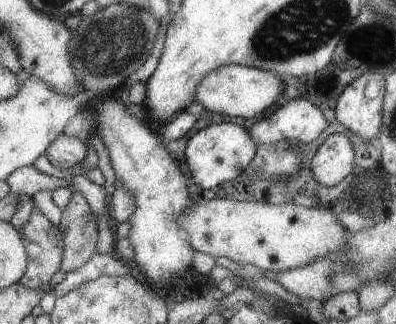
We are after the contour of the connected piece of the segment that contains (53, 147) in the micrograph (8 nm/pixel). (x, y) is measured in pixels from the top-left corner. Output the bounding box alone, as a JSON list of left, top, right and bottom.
[46,135,87,169]

